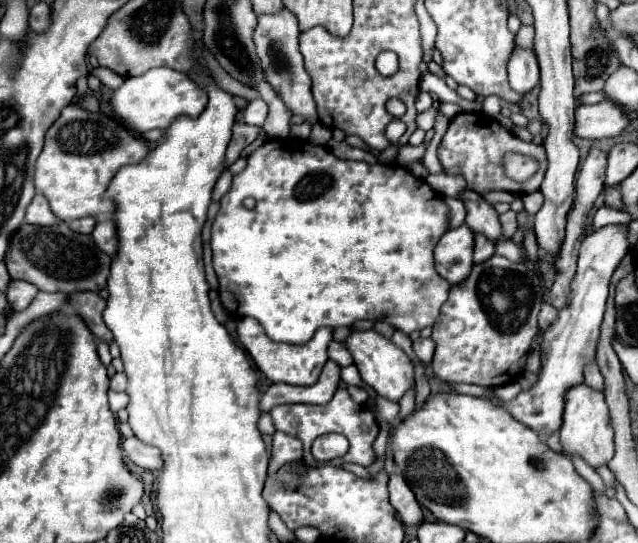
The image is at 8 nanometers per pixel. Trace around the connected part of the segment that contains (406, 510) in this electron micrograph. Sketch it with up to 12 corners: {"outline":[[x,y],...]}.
{"outline":[[401,475],[389,497],[403,525],[417,527],[423,509]]}

